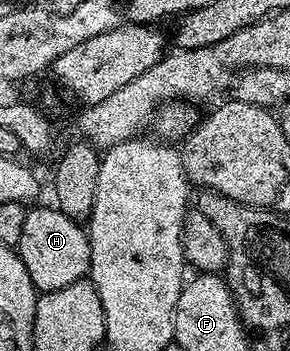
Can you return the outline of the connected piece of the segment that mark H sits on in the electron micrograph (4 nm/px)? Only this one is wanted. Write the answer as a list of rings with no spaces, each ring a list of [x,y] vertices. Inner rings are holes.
[[[55,205],[35,206],[24,215],[18,247],[22,264],[26,264],[26,272],[30,272],[30,280],[40,292],[66,288],[81,281],[90,270],[87,229],[77,219],[63,214]]]

